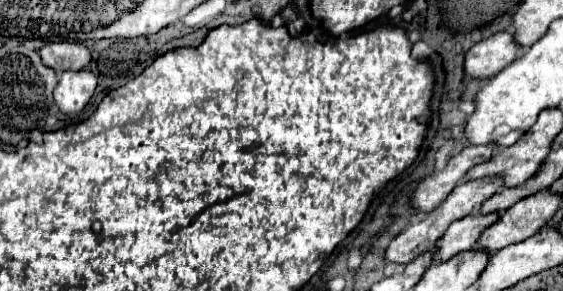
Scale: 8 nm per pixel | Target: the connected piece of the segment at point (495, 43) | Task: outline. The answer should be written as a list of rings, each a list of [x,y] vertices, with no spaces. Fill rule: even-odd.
[[[498,32],[478,44],[474,44],[464,58],[464,72],[472,78],[490,78],[492,74],[498,74],[516,58],[516,52],[520,48],[516,46],[512,34]]]

